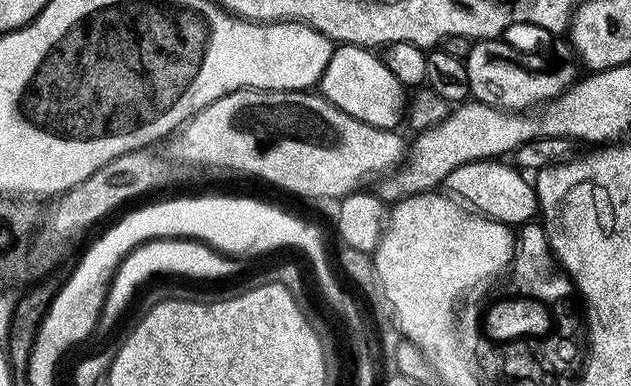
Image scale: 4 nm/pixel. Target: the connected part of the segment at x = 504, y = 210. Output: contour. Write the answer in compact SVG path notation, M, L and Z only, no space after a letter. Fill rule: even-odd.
M489 159L487 161L471 161L465 165L460 165L442 183L443 188L447 190L453 198L459 199L465 206L471 207L475 212L489 217L491 221L501 221L503 225L509 227L519 227L528 224L538 213L538 202L536 200L536 191L531 180L528 181L523 172L512 163L507 163L500 159Z

